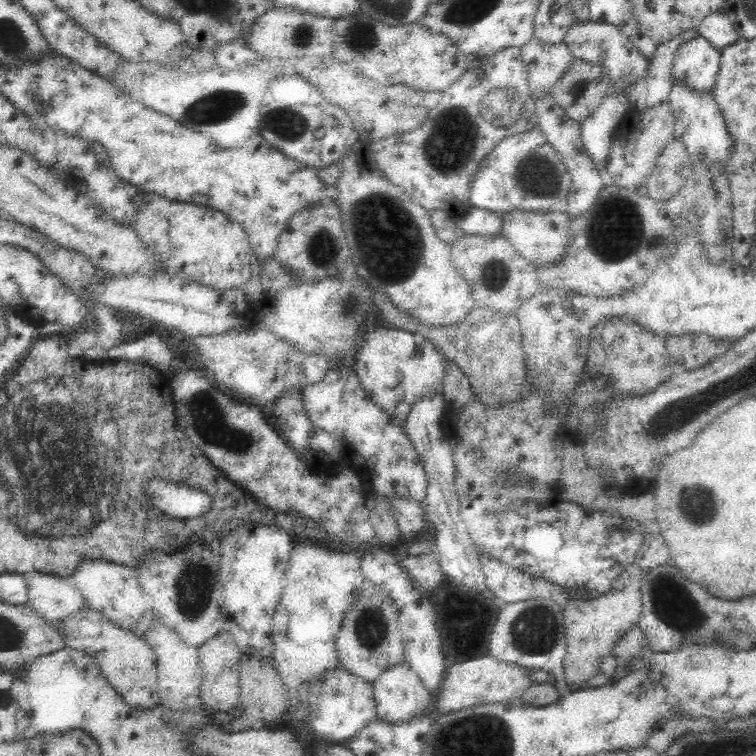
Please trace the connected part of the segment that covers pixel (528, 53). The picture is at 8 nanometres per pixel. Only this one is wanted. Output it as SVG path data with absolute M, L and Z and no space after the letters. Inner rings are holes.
M532 36L528 43L520 47L524 67L527 71L528 90L530 91L529 106L535 104L535 100L546 93L552 92L556 81L562 78L566 70L570 68L573 60L572 53L565 43L551 44L540 41L536 36Z

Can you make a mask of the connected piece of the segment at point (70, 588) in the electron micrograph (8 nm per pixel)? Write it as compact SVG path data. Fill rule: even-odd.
M33 572L25 575L30 607L47 624L60 627L63 620L86 606L82 594L69 578Z

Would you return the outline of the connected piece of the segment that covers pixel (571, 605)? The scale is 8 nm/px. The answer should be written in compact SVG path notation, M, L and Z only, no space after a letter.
M634 562L623 568L608 592L595 599L568 600L563 608L566 652L563 660L565 681L570 689L587 688L601 680L602 658L612 652L617 640L637 626L642 616L641 580L643 570Z

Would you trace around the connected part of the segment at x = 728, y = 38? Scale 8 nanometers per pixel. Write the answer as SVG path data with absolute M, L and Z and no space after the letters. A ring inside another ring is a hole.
M721 12L708 15L694 32L706 38L712 46L719 50L730 44L736 44L736 40L739 40L735 26Z

